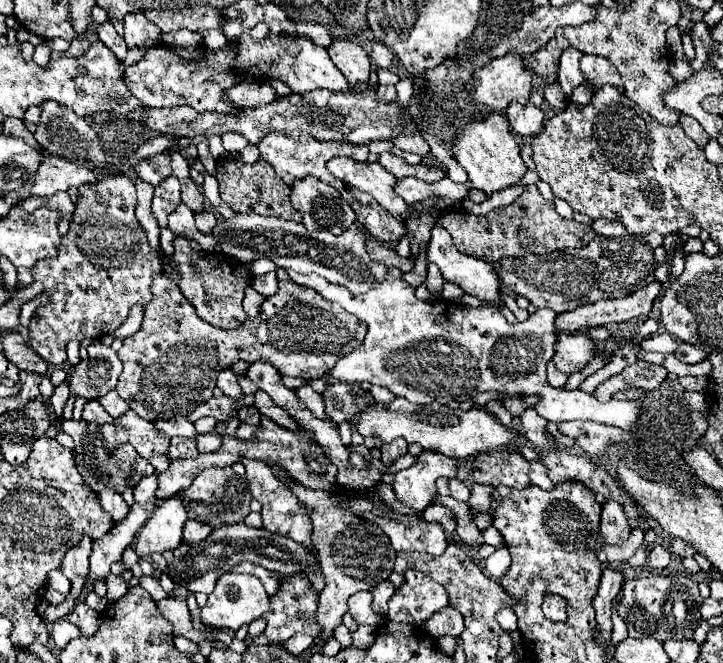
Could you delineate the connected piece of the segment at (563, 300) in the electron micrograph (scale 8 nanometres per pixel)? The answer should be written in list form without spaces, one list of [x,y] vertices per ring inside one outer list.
[[[597,236],[595,240],[591,240],[583,248],[567,248],[567,250],[543,254],[543,256],[535,256],[535,254],[529,254],[529,256],[523,256],[523,258],[503,256],[499,268],[495,264],[491,264],[491,266],[495,268],[495,274],[501,282],[501,286],[507,286],[513,292],[523,294],[537,308],[545,306],[545,308],[551,308],[557,314],[561,314],[561,312],[575,310],[577,306],[583,306],[583,304],[609,300],[609,298],[623,298],[627,294],[655,282],[655,262],[657,260],[655,260],[653,248],[647,248],[635,236],[623,236],[623,238]]]

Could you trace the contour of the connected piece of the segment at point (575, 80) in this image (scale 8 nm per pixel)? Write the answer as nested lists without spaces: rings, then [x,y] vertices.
[[[567,48],[559,60],[559,84],[563,92],[573,92],[585,78],[579,70],[579,58],[583,54],[577,48]]]

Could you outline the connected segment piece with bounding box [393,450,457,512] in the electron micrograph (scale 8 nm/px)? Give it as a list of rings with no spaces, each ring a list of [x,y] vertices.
[[[423,450],[415,456],[415,464],[411,468],[395,474],[393,490],[405,506],[423,512],[431,504],[431,498],[437,492],[435,482],[441,476],[457,476],[457,460],[447,458],[441,452]]]

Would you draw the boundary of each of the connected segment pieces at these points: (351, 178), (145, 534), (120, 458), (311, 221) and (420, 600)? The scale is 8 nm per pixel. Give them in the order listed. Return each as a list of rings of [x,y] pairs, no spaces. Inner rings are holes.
[[[331,158],[327,162],[327,170],[345,184],[359,188],[361,192],[371,194],[387,212],[395,218],[403,218],[409,210],[403,198],[393,192],[393,184],[397,178],[389,174],[379,162],[357,162],[351,158]]]
[[[175,496],[161,502],[153,516],[143,524],[137,534],[135,550],[141,558],[147,558],[155,552],[163,554],[165,550],[173,550],[181,544],[181,530],[187,520],[187,512]]]
[[[61,420],[61,430],[73,438],[77,468],[79,468],[85,484],[95,492],[105,490],[105,488],[117,488],[119,492],[123,492],[125,484],[137,484],[143,476],[149,476],[155,472],[155,468],[145,458],[141,458],[133,450],[131,444],[121,444],[115,450],[111,450],[111,454],[107,456],[107,452],[103,450],[103,440],[97,434],[95,424],[89,424],[83,420]]]
[[[311,176],[297,180],[295,186],[291,186],[289,200],[303,216],[303,226],[307,230],[343,234],[355,220],[353,208],[339,196],[339,192]]]
[[[407,570],[407,582],[399,586],[389,600],[387,618],[393,622],[409,622],[409,624],[423,624],[433,612],[447,606],[447,592],[441,584],[435,584],[429,576]]]

